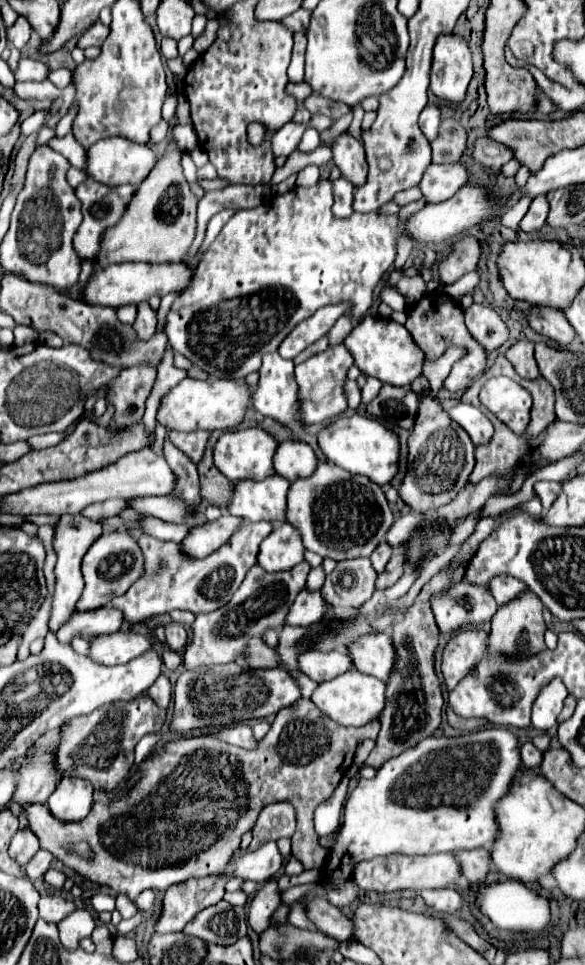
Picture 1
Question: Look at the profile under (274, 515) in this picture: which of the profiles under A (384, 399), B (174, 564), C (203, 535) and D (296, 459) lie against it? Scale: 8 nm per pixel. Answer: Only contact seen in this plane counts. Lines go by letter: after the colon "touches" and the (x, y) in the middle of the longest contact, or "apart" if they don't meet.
A: apart
B: touches (259, 520)
C: touches (233, 515)
D: touches (283, 476)

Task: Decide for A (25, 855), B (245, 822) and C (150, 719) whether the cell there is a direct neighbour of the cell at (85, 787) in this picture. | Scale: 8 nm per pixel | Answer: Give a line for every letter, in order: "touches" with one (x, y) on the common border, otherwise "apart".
A: apart
B: touches (67, 821)
C: touches (80, 777)

